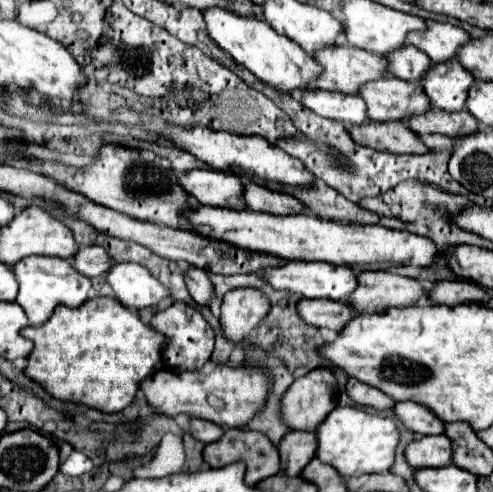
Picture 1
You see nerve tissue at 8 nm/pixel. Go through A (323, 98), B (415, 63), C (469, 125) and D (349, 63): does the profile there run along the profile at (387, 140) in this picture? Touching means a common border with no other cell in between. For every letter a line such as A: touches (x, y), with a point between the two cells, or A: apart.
A: touches (359, 123)
B: apart
C: touches (413, 130)
D: apart

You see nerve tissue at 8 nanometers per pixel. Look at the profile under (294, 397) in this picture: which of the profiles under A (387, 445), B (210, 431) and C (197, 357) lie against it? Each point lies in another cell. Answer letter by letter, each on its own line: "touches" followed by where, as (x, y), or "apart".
A: touches (325, 418)
B: apart
C: apart

